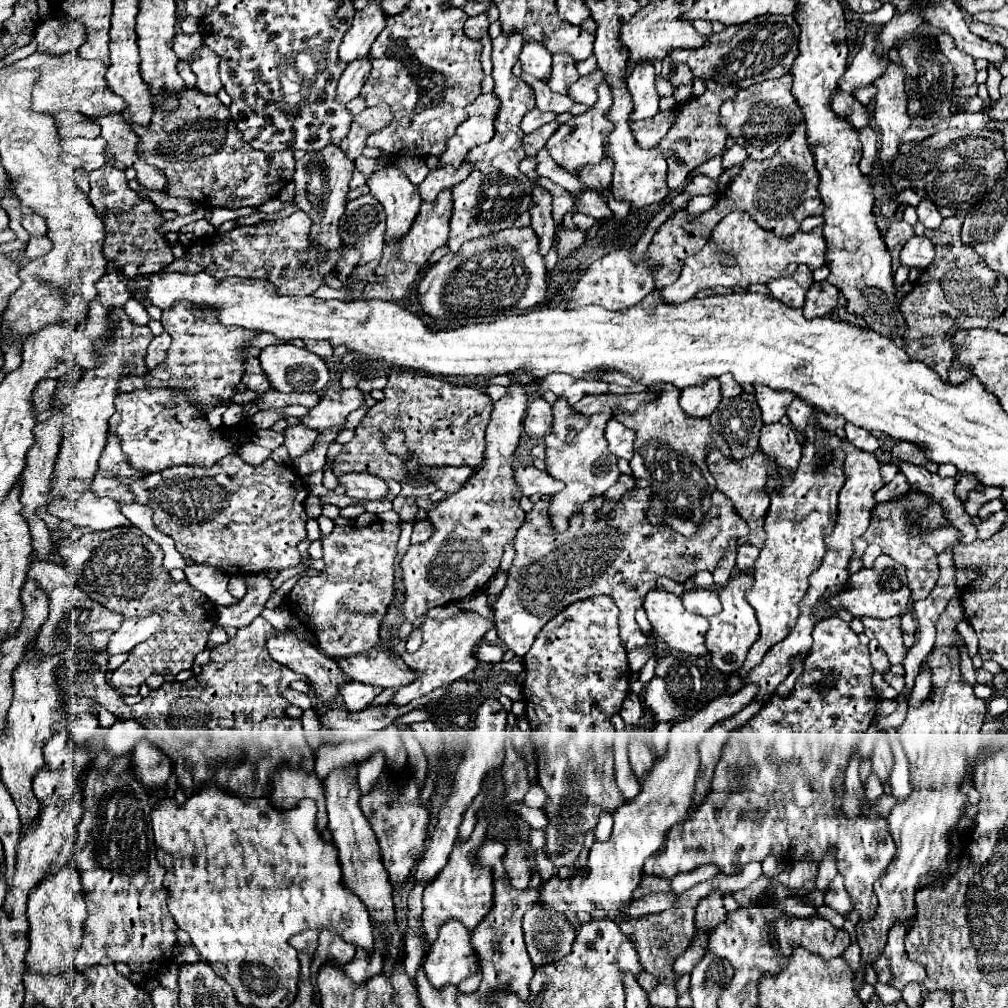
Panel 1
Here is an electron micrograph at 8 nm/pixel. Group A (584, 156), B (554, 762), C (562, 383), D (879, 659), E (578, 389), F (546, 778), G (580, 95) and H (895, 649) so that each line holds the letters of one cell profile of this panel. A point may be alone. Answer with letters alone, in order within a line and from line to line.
A
B F
C E
D
G
H

